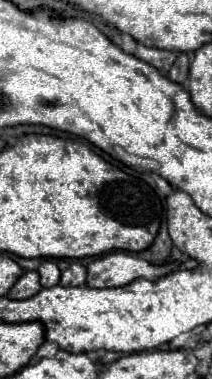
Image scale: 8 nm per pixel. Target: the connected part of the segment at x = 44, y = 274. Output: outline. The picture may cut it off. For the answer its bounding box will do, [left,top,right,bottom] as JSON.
[37,260,61,288]

